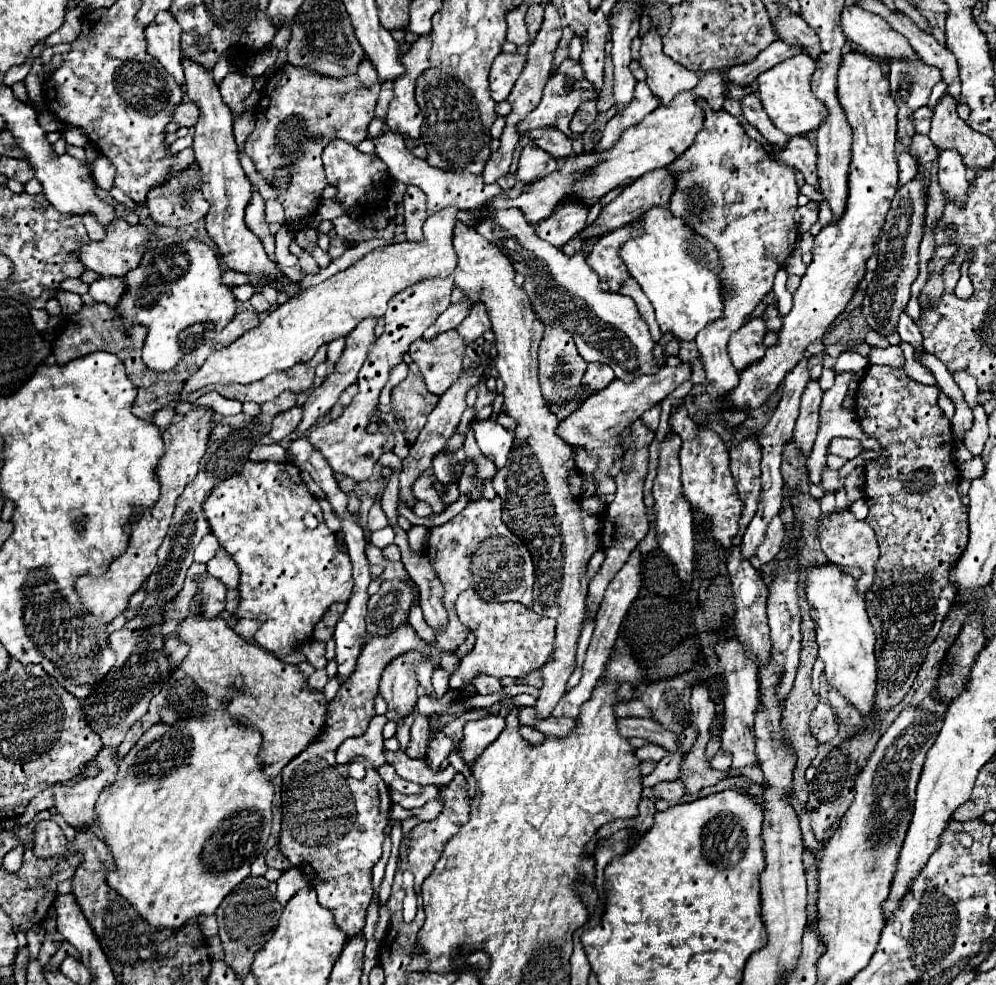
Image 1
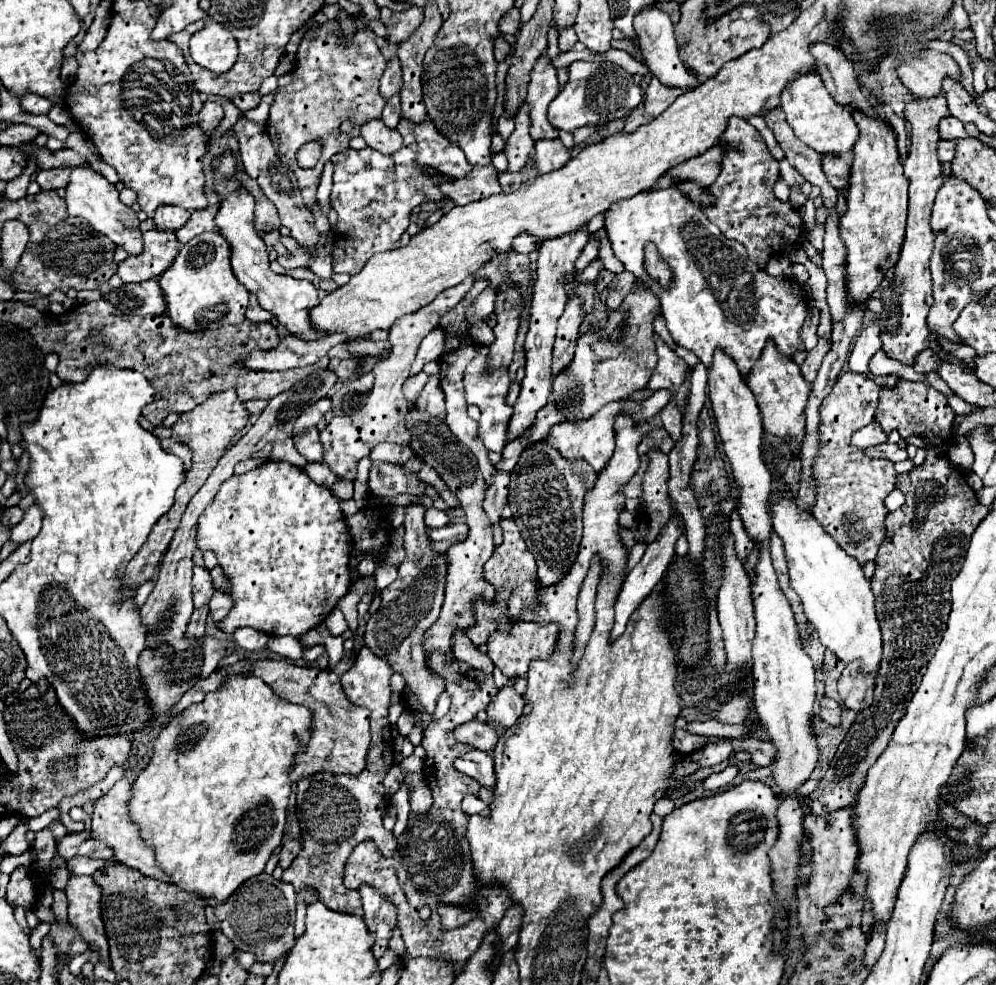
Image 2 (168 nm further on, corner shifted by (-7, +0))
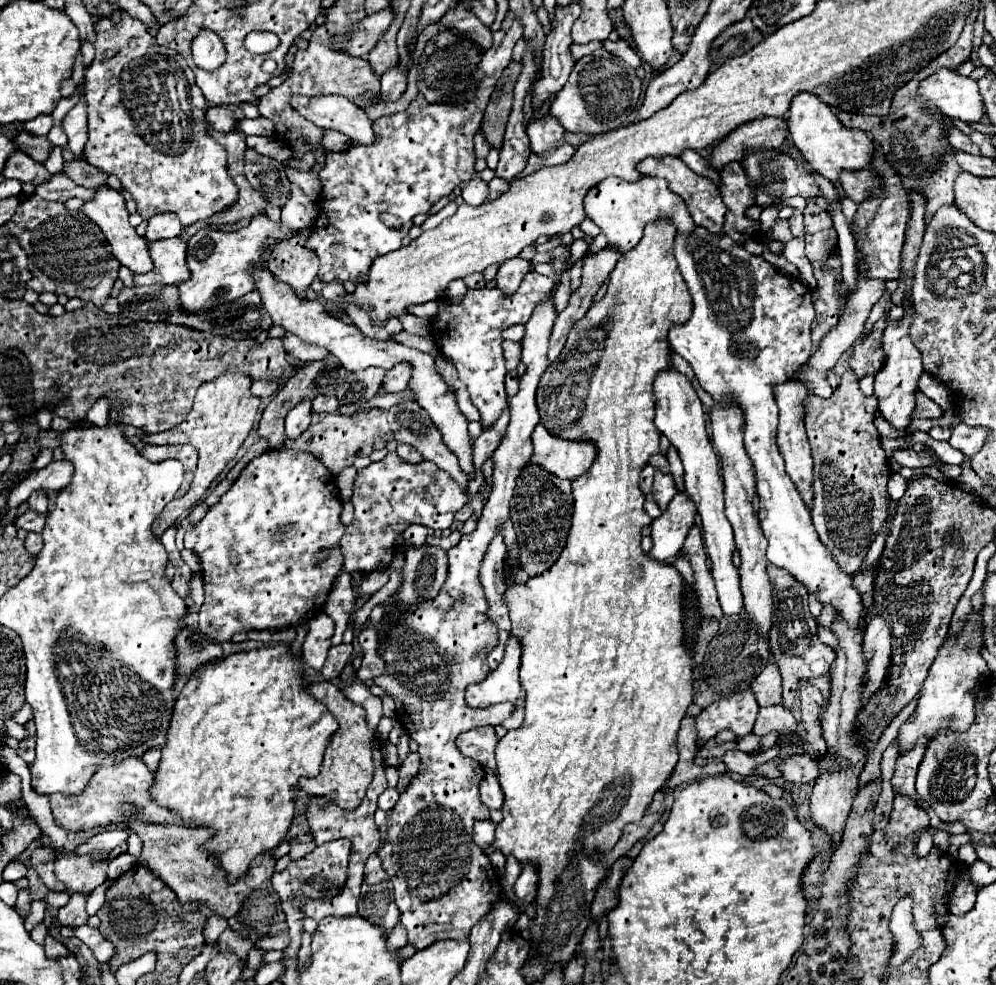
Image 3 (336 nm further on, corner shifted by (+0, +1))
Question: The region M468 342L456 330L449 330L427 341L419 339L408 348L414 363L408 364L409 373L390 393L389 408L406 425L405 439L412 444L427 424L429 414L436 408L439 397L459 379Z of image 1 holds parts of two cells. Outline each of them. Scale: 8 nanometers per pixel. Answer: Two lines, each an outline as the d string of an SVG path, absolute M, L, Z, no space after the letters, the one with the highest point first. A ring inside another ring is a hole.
M449 330L429 341L419 339L408 348L431 394L441 397L459 379L467 345L456 330Z
M416 363L408 364L409 373L390 393L389 408L406 425L405 439L412 444L427 424L429 414L436 408L439 396L429 392Z

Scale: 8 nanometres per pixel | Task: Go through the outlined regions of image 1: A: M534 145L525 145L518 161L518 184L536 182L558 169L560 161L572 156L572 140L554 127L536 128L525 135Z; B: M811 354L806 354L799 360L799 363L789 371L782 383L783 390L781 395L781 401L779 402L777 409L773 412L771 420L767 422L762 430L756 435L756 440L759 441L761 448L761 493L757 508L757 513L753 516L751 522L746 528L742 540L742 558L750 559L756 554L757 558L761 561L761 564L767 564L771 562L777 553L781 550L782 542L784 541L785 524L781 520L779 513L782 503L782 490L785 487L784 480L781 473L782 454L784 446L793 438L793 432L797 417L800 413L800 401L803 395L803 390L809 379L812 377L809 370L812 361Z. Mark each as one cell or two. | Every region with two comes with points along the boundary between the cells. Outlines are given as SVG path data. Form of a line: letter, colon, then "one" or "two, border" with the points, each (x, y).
A: two, border (534, 145), (536, 144), (560, 160)
B: two, border (778, 515), (775, 515), (768, 522), (764, 537), (756, 548), (756, 553)

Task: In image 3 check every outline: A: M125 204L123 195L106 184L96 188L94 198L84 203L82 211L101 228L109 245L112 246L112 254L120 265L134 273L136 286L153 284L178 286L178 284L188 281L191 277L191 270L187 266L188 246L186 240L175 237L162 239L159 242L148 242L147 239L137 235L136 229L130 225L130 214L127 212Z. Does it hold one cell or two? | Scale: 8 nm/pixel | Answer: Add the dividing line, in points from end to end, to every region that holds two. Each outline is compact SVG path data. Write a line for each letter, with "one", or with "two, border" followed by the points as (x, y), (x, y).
A: two, border (150, 242), (148, 251), (153, 266), (146, 273), (134, 274)

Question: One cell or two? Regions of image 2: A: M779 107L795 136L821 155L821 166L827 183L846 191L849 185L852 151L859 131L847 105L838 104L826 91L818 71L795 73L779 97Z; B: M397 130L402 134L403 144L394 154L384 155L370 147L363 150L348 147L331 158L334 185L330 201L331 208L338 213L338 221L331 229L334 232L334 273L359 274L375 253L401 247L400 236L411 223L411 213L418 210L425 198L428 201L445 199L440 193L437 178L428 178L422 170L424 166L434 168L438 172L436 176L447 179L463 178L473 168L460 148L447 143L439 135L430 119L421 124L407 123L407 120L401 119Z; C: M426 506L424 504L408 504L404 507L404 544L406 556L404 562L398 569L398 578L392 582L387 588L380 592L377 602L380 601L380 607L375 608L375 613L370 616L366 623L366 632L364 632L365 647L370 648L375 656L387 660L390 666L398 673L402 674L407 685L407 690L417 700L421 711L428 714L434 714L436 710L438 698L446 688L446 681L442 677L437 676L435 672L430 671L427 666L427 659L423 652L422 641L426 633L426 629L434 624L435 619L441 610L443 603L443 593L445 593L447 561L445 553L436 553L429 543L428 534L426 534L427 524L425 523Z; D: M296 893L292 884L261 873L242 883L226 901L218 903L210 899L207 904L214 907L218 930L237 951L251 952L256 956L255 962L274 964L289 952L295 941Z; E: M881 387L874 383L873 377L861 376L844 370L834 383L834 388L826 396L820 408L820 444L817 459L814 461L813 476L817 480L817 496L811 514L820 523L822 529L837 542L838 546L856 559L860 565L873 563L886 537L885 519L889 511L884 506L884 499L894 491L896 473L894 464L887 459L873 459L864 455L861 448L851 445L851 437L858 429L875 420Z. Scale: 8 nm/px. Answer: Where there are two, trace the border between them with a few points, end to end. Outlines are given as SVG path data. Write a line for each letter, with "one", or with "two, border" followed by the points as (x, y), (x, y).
A: two, border (849, 154), (824, 152), (821, 155)
B: one
C: one
D: one
E: one

